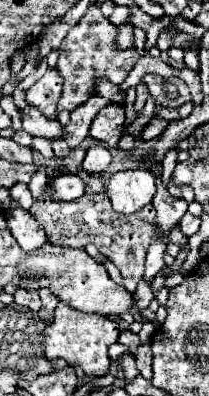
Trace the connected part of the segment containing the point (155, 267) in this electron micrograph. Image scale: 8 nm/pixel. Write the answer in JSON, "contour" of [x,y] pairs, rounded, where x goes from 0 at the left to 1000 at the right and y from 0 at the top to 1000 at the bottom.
{"contour":[[[732,601],[713,636],[703,636],[703,662],[694,662],[694,707],[703,712],[722,712],[789,677],[789,662],[780,662],[789,621],[799,621],[789,601]]]}

